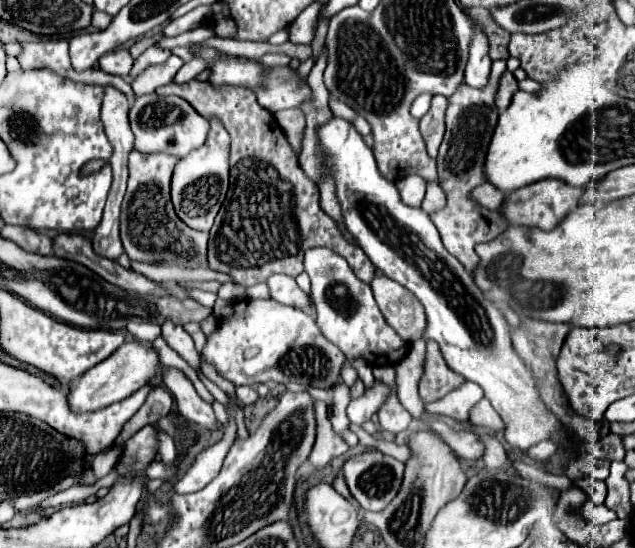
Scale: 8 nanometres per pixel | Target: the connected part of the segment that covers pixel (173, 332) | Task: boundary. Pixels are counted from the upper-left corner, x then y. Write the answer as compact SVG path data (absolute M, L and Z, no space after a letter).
M165 321L161 325L161 335L169 343L169 347L175 349L193 369L199 367L199 355L195 351L193 339L191 339L191 335L181 325L175 325L173 321Z

